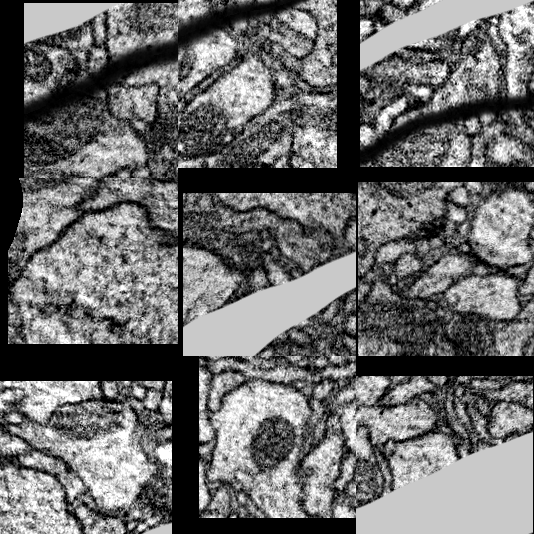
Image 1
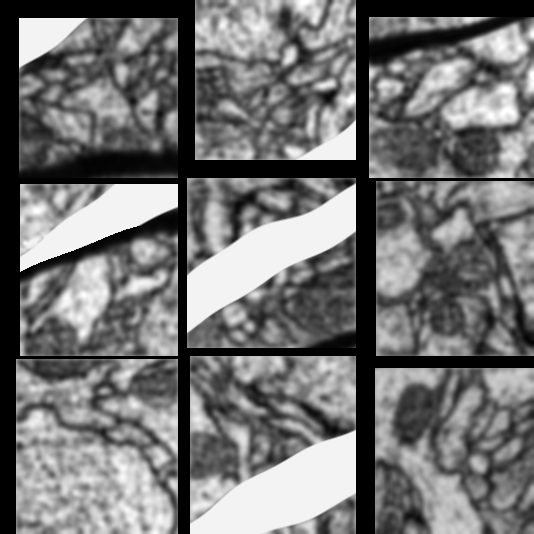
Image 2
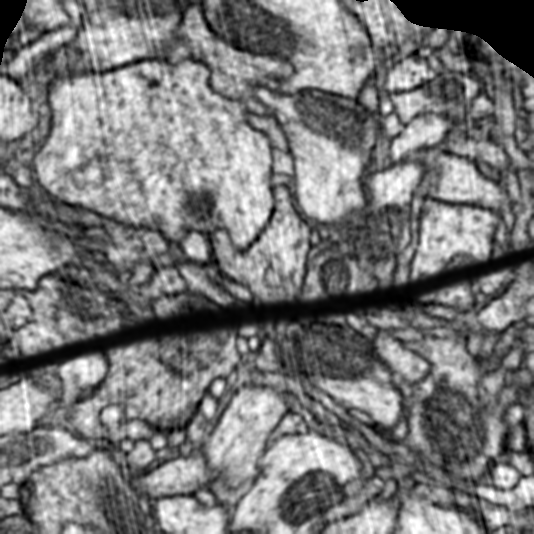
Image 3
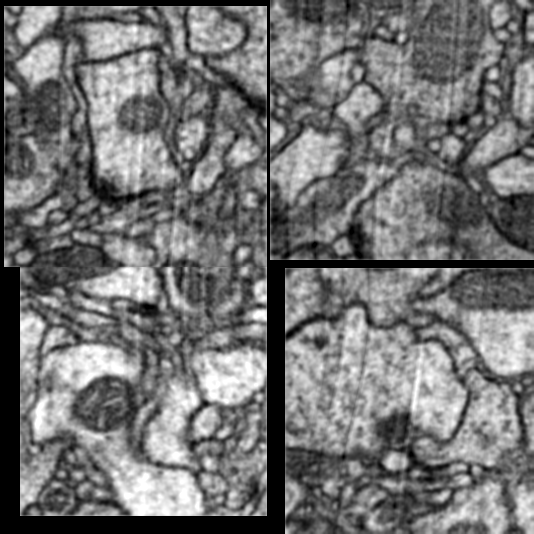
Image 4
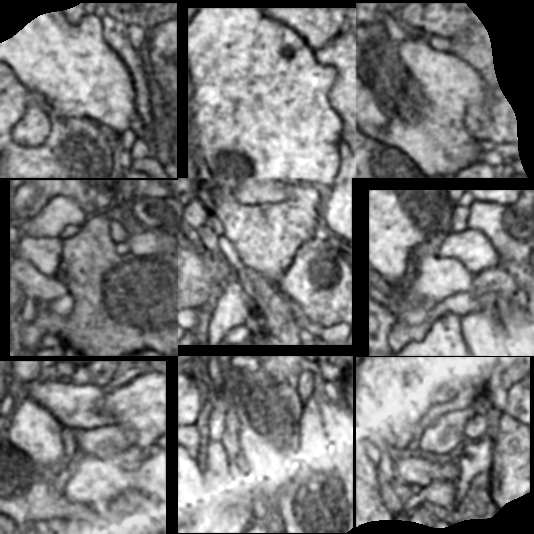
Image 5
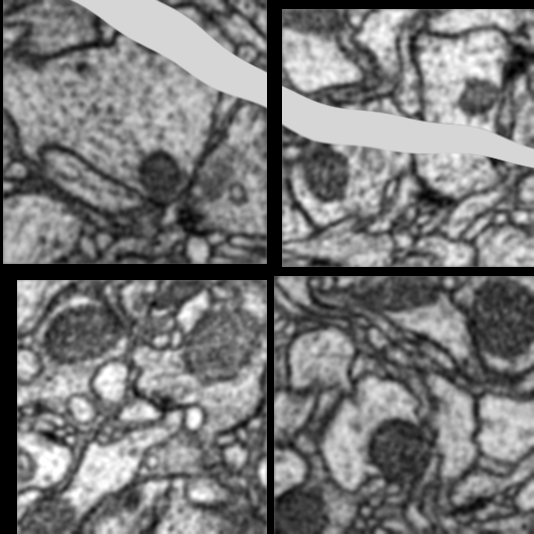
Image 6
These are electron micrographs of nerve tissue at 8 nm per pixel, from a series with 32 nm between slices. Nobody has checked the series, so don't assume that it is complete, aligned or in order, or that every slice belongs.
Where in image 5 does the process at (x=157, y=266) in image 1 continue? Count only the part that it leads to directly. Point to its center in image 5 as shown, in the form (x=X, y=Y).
(x=261, y=124)

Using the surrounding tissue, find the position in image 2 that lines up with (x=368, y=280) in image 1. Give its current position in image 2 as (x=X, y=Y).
(x=170, y=261)

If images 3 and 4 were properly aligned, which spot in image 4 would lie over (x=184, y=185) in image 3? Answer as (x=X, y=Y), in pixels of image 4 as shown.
(x=376, y=419)

